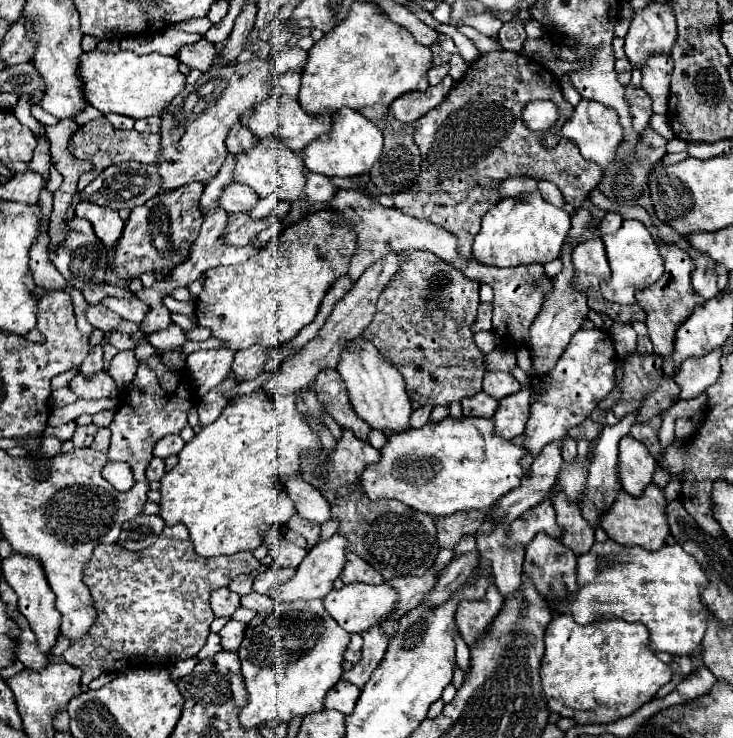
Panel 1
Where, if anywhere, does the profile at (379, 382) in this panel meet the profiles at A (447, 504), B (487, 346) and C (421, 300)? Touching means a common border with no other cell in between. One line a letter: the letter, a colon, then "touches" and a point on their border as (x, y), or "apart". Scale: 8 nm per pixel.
A: touches (402, 431)
B: apart
C: touches (391, 363)

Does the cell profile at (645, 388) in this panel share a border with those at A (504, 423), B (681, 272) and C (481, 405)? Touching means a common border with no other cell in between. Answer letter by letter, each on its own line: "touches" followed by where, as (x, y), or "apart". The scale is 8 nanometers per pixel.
A: apart
B: touches (661, 365)
C: apart

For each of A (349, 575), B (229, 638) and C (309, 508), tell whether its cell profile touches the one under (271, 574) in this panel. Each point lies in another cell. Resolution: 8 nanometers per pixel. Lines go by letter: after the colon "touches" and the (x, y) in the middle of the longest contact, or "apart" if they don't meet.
A: apart
B: apart
C: apart

